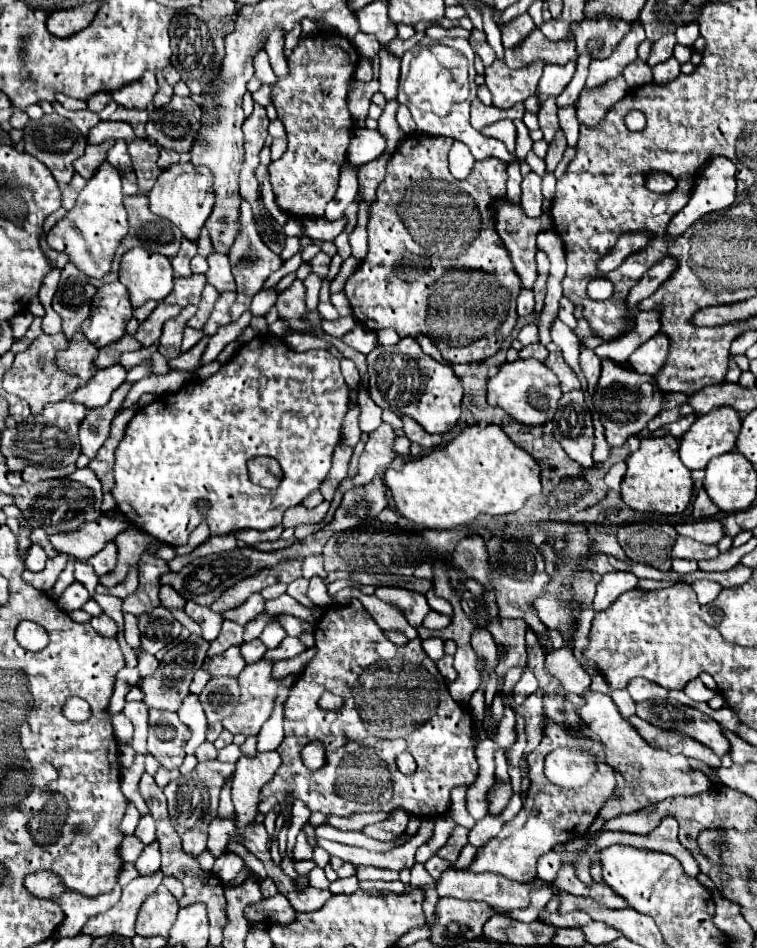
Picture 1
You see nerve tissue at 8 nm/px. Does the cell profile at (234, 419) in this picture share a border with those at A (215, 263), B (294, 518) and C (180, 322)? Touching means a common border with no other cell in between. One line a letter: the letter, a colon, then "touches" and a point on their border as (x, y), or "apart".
A: apart
B: touches (286, 510)
C: apart

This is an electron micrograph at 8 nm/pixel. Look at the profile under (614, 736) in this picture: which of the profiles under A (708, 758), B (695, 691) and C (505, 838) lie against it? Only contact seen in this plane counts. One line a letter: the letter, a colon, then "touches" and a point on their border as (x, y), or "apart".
A: touches (653, 745)
B: apart
C: touches (605, 750)

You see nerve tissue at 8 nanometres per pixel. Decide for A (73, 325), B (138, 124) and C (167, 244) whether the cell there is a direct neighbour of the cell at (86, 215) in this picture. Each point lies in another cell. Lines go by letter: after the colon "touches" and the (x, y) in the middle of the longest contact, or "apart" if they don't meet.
A: touches (79, 269)
B: apart
C: touches (128, 225)

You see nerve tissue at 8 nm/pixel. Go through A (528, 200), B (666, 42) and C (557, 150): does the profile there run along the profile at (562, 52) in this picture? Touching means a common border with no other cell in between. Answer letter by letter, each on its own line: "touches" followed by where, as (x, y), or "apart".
A: apart
B: apart
C: apart

